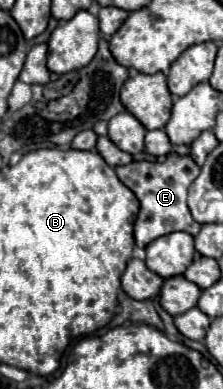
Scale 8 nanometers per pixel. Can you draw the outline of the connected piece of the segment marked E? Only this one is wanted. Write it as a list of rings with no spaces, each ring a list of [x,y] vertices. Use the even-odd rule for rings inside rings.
[[[171,153],[165,163],[149,163],[149,161],[133,161],[129,165],[115,167],[117,177],[125,187],[129,187],[139,203],[139,215],[135,219],[135,243],[137,247],[145,249],[149,243],[155,239],[175,233],[175,231],[185,231],[191,237],[195,237],[201,229],[201,225],[191,217],[191,211],[187,207],[187,191],[189,185],[197,179],[199,167],[191,157],[181,157],[177,153]]]

